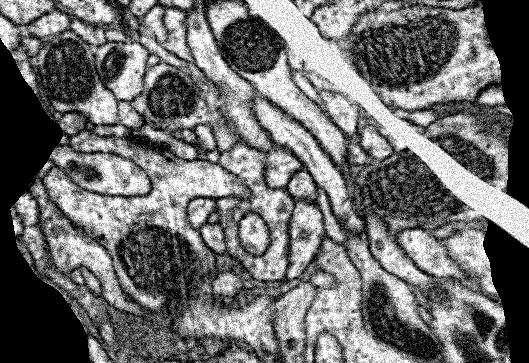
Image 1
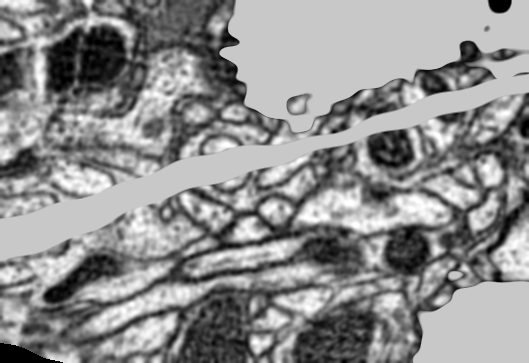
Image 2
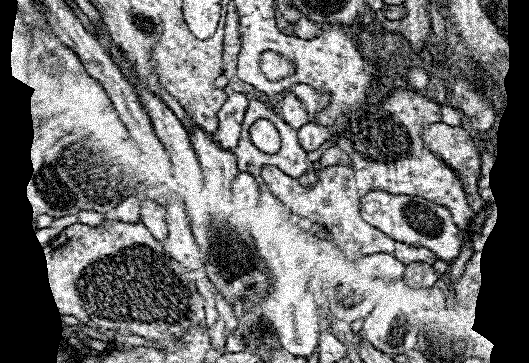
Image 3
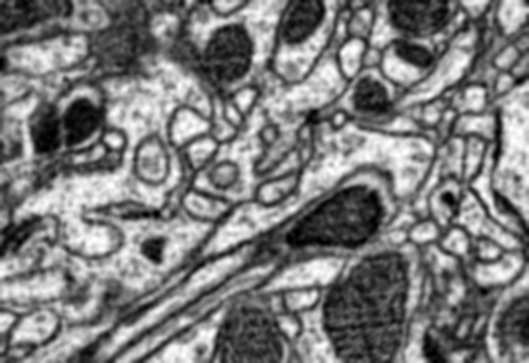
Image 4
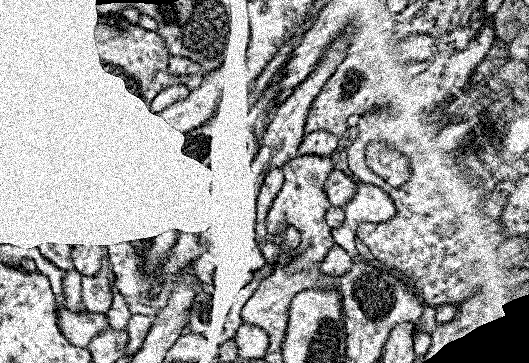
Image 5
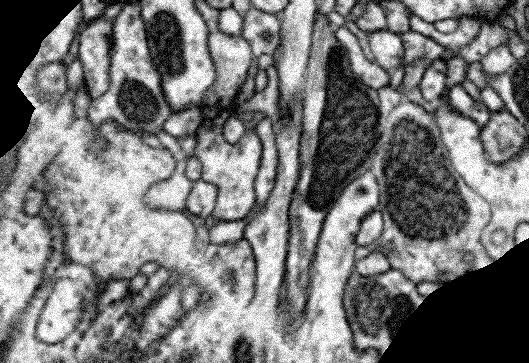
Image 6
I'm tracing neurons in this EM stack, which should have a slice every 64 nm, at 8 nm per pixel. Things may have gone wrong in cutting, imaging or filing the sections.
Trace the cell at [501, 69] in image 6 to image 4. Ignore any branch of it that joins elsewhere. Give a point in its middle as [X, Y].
[487, 275]

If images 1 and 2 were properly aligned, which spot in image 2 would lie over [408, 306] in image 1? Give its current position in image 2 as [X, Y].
[106, 292]

